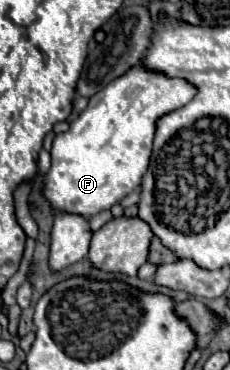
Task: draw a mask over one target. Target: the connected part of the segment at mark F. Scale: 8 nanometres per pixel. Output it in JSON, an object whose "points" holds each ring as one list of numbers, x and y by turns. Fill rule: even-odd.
{"points":[[133,66,133,70,125,74,125,78,117,78,117,82,105,86,101,94,95,94,89,100,87,108,77,116,77,120,71,122,69,132,57,134,53,140,51,168,43,176,43,198,51,204,51,210,91,218,97,212,109,210,111,206,119,204,139,186,143,174,147,172,157,118,185,106,193,96,195,90,193,86,189,86,189,82,179,78,165,78,163,74,153,74,143,66]]}

